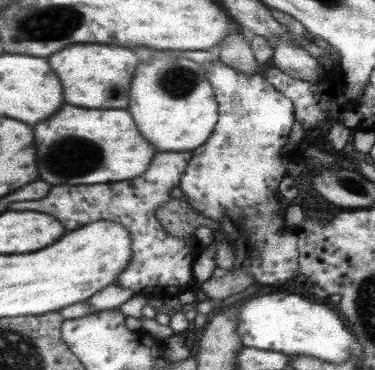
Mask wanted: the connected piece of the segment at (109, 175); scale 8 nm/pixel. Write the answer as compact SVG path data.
M66 104L58 114L34 126L34 138L38 138L40 176L56 186L130 180L144 174L154 156L154 148L140 136L126 110L84 110Z

